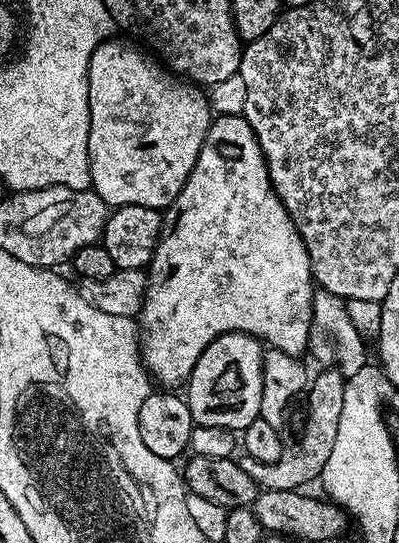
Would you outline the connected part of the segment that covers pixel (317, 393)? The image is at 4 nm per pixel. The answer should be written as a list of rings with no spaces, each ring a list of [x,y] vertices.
[[[326,367],[318,372],[322,373],[316,374],[315,377],[313,374],[308,385],[308,392],[305,394],[305,397],[307,396],[306,426],[303,427],[298,442],[295,445],[287,444],[283,448],[280,459],[276,459],[276,463],[260,463],[248,456],[241,458],[242,470],[262,489],[301,490],[306,487],[302,485],[308,484],[309,481],[317,482],[322,476],[328,455],[331,454],[333,444],[336,442],[347,378],[343,370],[337,367]]]

